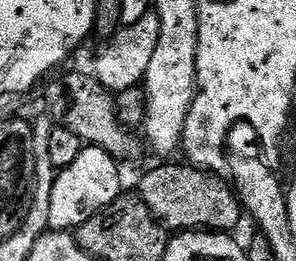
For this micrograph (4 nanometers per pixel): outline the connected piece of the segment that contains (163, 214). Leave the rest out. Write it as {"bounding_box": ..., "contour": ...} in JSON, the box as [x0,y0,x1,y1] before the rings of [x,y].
{"bounding_box":[137,163,245,233],"contour":[[[171,163],[168,167],[155,167],[152,171],[144,173],[143,180],[137,188],[137,194],[144,205],[171,233],[181,231],[234,232],[234,227],[245,219],[243,205],[239,202],[234,186],[218,174],[180,163]]]}

